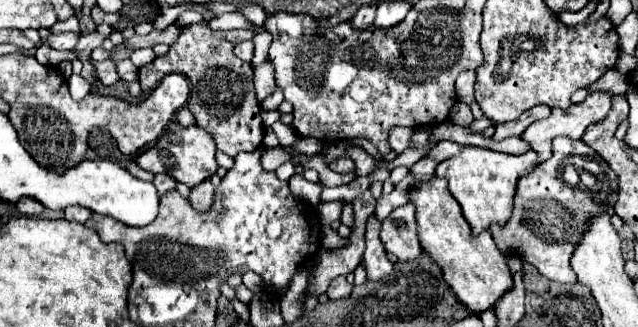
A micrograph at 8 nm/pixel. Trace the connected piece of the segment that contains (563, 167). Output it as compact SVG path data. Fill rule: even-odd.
M558 136L552 142L552 158L538 164L534 168L534 172L526 172L520 176L518 190L516 190L514 202L512 202L512 216L508 218L508 222L504 226L492 224L490 232L504 256L516 254L524 262L532 264L546 278L556 280L556 282L576 284L576 276L570 266L570 258L572 258L576 246L580 244L580 238L586 232L588 222L594 216L610 210L616 204L616 192L618 192L616 174L590 146L582 144L582 140L570 140L566 136Z

